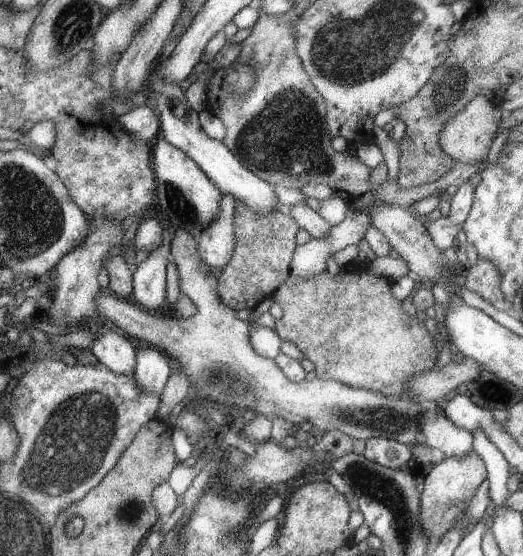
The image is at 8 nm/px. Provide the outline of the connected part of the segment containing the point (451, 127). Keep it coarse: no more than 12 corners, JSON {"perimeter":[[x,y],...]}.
{"perimeter":[[473,97],[445,123],[438,145],[454,162],[486,162],[502,117]]}

